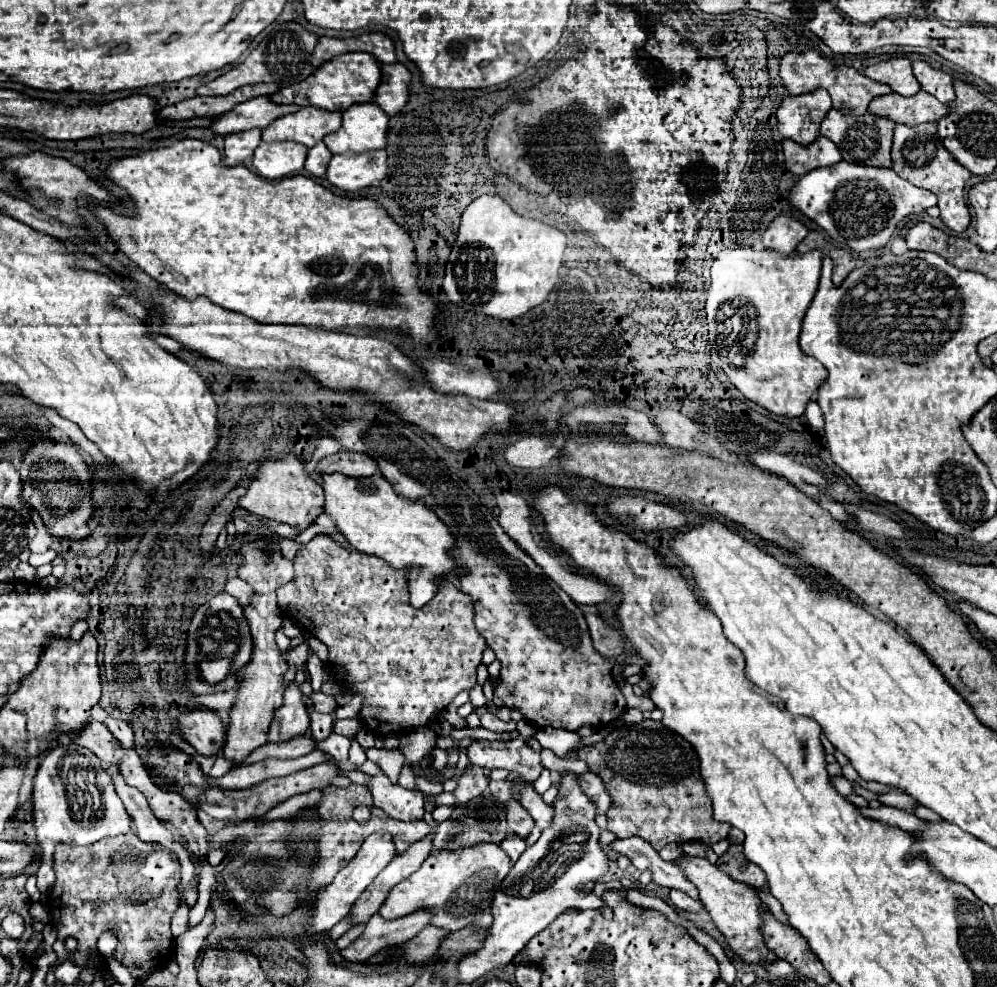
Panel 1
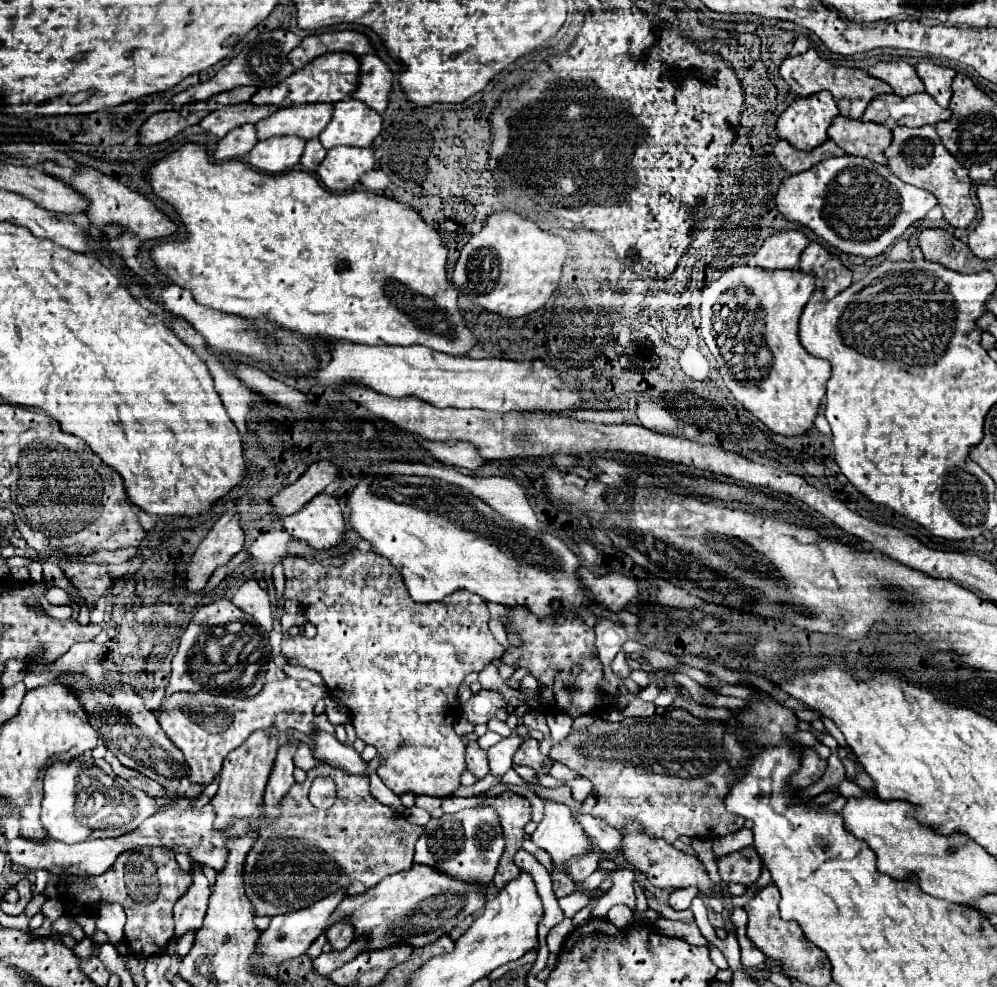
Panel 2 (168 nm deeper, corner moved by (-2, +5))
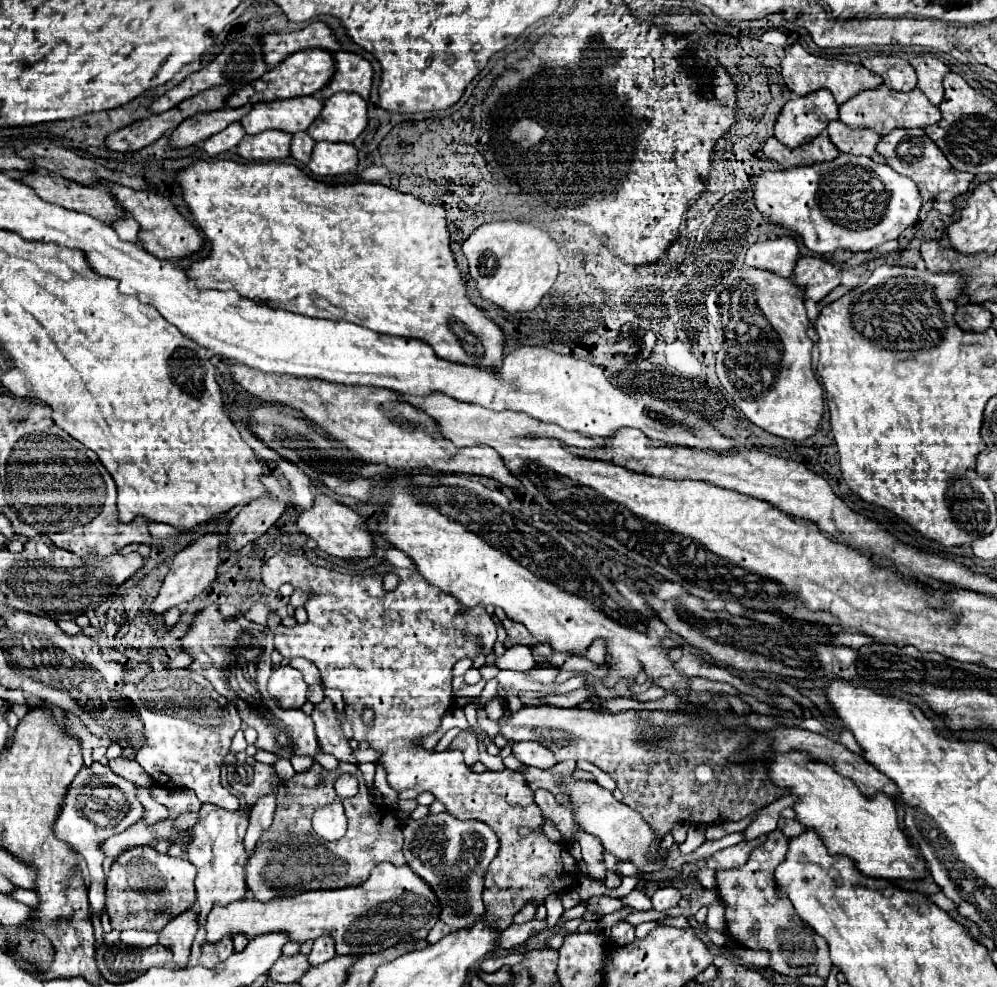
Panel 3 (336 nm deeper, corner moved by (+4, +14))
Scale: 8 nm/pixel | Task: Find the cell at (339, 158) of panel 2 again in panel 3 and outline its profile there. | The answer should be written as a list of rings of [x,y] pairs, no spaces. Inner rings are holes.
[[[317,142],[307,164],[315,176],[349,174],[359,164],[357,148],[345,142]]]

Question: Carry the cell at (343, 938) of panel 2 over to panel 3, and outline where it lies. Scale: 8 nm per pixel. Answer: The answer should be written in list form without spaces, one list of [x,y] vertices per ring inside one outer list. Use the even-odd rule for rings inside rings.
[[[321,936],[313,944],[313,950],[309,954],[309,962],[311,962],[311,966],[317,966],[317,964],[323,964],[323,962],[331,960],[333,956],[335,956],[333,938],[331,936]]]

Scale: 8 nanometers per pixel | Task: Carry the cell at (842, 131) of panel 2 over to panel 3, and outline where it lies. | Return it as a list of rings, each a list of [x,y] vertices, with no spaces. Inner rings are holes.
[[[833,120],[833,124],[829,124],[827,132],[829,132],[831,142],[839,148],[839,152],[869,156],[881,164],[885,162],[885,158],[875,150],[881,136],[877,132],[873,132],[873,128],[849,128],[841,120]]]

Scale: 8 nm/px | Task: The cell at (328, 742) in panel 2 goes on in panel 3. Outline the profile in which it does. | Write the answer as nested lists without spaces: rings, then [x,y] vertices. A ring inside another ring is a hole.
[[[259,626],[257,632],[245,632],[245,634],[249,634],[249,636],[259,636],[261,634],[261,638],[253,640],[249,644],[237,640],[237,646],[231,650],[235,660],[225,670],[207,668],[205,678],[213,684],[213,688],[221,696],[225,696],[237,708],[241,720],[247,726],[251,726],[259,732],[259,738],[257,738],[257,744],[255,744],[257,748],[275,752],[279,758],[287,758],[287,760],[293,754],[311,756],[311,758],[323,754],[321,746],[317,744],[317,734],[315,734],[311,716],[303,714],[301,710],[281,710],[279,704],[269,696],[269,692],[265,688],[267,680],[271,676],[271,670],[273,670],[273,662],[271,662],[273,632]]]

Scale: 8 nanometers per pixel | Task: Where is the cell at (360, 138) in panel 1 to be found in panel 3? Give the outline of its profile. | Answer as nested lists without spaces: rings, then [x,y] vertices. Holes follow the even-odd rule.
[[[339,92],[325,100],[317,120],[307,128],[313,140],[353,142],[367,126],[367,102],[353,92]]]

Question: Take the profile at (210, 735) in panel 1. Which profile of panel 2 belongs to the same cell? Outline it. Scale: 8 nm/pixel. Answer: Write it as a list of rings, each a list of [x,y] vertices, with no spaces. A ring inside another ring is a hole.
[[[283,679],[271,681],[255,697],[227,697],[211,693],[173,693],[159,705],[159,725],[171,743],[183,753],[189,765],[189,781],[197,785],[209,785],[219,777],[223,759],[229,751],[241,747],[247,737],[259,729],[277,727],[279,733],[297,729],[305,735],[315,731],[313,707],[325,697],[325,685],[313,685],[309,681]]]

